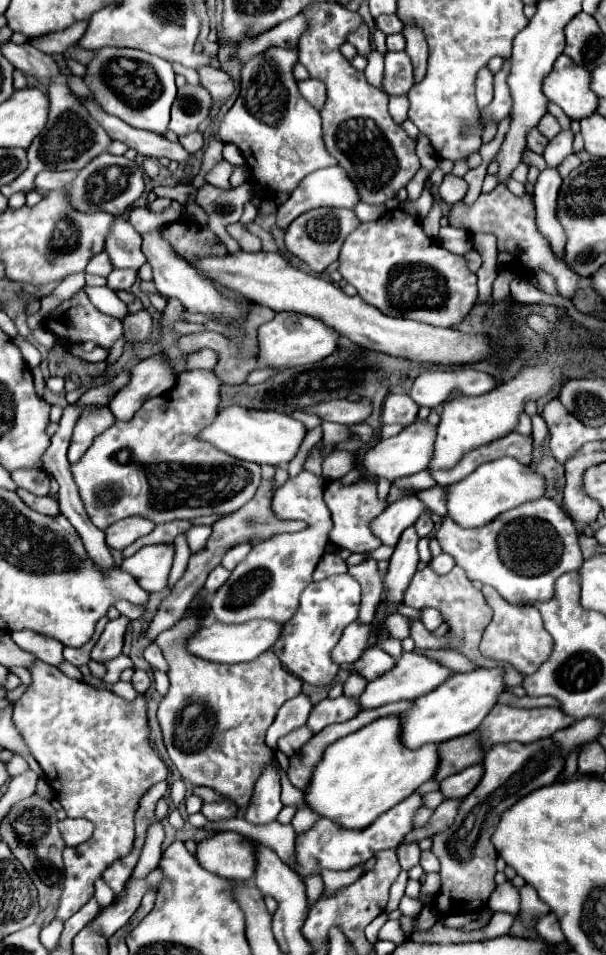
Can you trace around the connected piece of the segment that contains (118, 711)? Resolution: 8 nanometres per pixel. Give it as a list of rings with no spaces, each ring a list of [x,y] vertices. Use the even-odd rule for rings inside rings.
[[[36,661],[28,667],[32,683],[26,693],[14,703],[14,725],[22,733],[34,759],[40,763],[48,783],[52,785],[56,799],[62,803],[68,817],[84,817],[94,823],[94,835],[76,847],[64,849],[64,887],[60,903],[56,907],[56,919],[66,921],[74,911],[94,895],[94,879],[114,861],[130,853],[134,841],[134,813],[142,793],[166,779],[168,769],[148,741],[146,701],[138,697],[134,701],[120,699],[108,689],[96,689],[84,681],[64,675],[58,667]]]

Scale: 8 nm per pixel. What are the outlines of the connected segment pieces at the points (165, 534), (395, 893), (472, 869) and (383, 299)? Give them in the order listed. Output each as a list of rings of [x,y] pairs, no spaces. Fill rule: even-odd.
[[[184,519],[184,521],[172,521],[172,523],[156,525],[156,529],[154,529],[150,535],[144,535],[144,537],[136,539],[130,547],[126,547],[126,549],[122,551],[122,555],[124,555],[124,557],[130,557],[130,555],[134,555],[138,549],[142,549],[144,545],[152,545],[152,543],[172,543],[178,533],[186,533],[190,527],[192,527],[192,523],[186,521],[186,519]]]
[[[402,871],[402,873],[398,875],[398,879],[394,881],[394,885],[390,887],[390,899],[388,899],[388,905],[386,905],[386,911],[388,911],[388,913],[392,913],[394,909],[398,909],[398,903],[400,903],[400,899],[404,897],[406,881],[408,881],[408,875],[406,875],[406,871]]]
[[[542,739],[538,743],[506,743],[494,745],[484,757],[484,775],[476,789],[462,799],[460,811],[454,823],[432,837],[432,853],[440,859],[440,877],[442,887],[434,899],[436,909],[444,915],[448,913],[468,913],[486,907],[490,893],[494,891],[494,873],[496,873],[496,849],[492,847],[492,833],[500,821],[500,815],[508,811],[516,801],[528,793],[552,785],[558,773],[564,767],[564,757],[556,753],[552,739]]]
[[[402,209],[386,211],[380,219],[362,223],[342,245],[340,251],[340,275],[358,289],[358,295],[384,311],[386,315],[400,317],[400,313],[408,319],[418,319],[422,323],[430,321],[436,327],[456,327],[464,321],[468,311],[474,307],[478,289],[476,289],[476,275],[468,271],[464,257],[450,253],[438,241],[428,239],[422,231],[422,225],[412,215],[404,213]]]

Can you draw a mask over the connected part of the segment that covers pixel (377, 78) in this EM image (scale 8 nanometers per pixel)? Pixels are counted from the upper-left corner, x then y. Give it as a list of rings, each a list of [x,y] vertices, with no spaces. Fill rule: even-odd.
[[[372,50],[367,59],[368,64],[364,70],[367,81],[371,85],[383,90],[382,80],[384,75],[384,55],[380,54],[376,50]]]

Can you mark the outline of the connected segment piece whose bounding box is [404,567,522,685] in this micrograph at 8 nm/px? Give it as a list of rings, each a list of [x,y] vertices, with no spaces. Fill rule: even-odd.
[[[430,567],[416,571],[406,595],[404,595],[404,605],[414,607],[414,609],[422,609],[422,607],[434,607],[444,615],[444,621],[450,625],[450,631],[454,635],[454,639],[460,639],[460,647],[464,645],[464,653],[466,657],[470,657],[476,665],[480,667],[500,667],[504,671],[504,681],[506,685],[520,685],[522,683],[522,675],[520,673],[508,673],[508,663],[500,663],[494,659],[486,659],[480,655],[478,651],[478,643],[482,639],[482,631],[486,629],[486,625],[492,619],[492,609],[488,607],[484,595],[472,585],[472,581],[466,577],[466,573],[460,567],[454,567],[448,575],[436,575]]]

